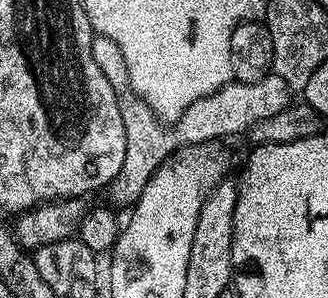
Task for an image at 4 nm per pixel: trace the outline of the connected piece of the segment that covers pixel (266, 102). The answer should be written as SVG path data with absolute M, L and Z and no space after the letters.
M93 36L90 51L94 54L94 63L98 63L110 87L114 87L114 95L122 111L122 124L126 126L126 159L122 163L122 171L110 186L113 199L125 207L135 205L142 191L146 191L146 183L150 183L162 162L181 148L182 140L172 129L177 129L185 137L183 140L190 145L216 143L224 139L220 137L232 137L235 133L247 134L255 125L262 123L262 119L278 115L278 111L285 109L294 97L293 90L274 72L269 72L267 77L254 83L233 80L218 92L195 101L172 128L156 117L147 103L133 91L126 63L122 59L122 50L118 48L118 43L114 43L114 39Z

